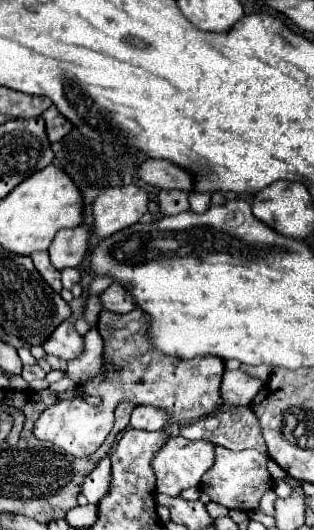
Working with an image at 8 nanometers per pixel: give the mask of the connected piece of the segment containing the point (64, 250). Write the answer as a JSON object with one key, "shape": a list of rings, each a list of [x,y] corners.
{"shape":[[[89,226],[59,230],[55,240],[49,246],[51,264],[57,270],[63,270],[69,266],[81,266],[87,250],[89,250],[89,238],[91,238]]]}

